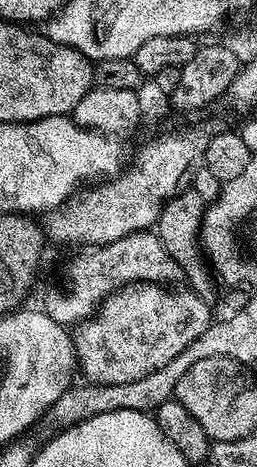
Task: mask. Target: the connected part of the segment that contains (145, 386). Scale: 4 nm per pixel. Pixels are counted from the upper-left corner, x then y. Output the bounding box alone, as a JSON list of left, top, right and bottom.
[45,351,191,430]

